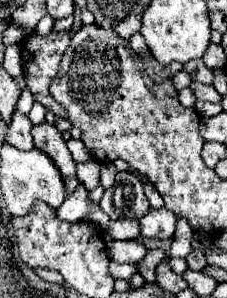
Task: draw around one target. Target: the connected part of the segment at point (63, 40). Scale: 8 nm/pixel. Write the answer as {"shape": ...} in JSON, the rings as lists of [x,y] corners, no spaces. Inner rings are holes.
{"shape":[[[50,32],[48,36],[32,34],[30,40],[24,40],[20,44],[24,62],[30,60],[30,66],[24,66],[24,78],[30,92],[34,94],[36,102],[40,102],[42,106],[46,106],[48,110],[62,118],[66,118],[66,112],[64,108],[60,108],[56,100],[52,100],[48,88],[52,78],[58,74],[60,58],[68,44],[70,44],[68,32]]]}

